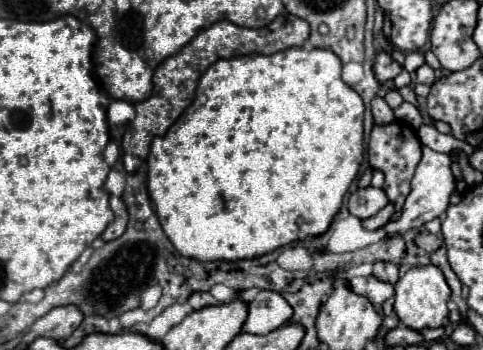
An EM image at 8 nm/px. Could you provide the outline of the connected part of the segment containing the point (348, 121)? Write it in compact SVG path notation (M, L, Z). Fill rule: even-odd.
M288 48L286 52L276 52L272 56L250 54L250 56L218 60L202 74L192 104L184 110L178 122L174 122L168 128L164 138L156 136L152 140L150 146L152 158L148 158L148 194L156 206L156 216L160 218L162 230L168 236L168 240L174 244L178 254L200 262L210 262L210 260L234 262L234 260L264 256L294 240L302 240L306 236L318 236L328 230L364 158L364 134L362 134L364 102L348 84L342 82L340 72L342 72L342 62L330 50Z

